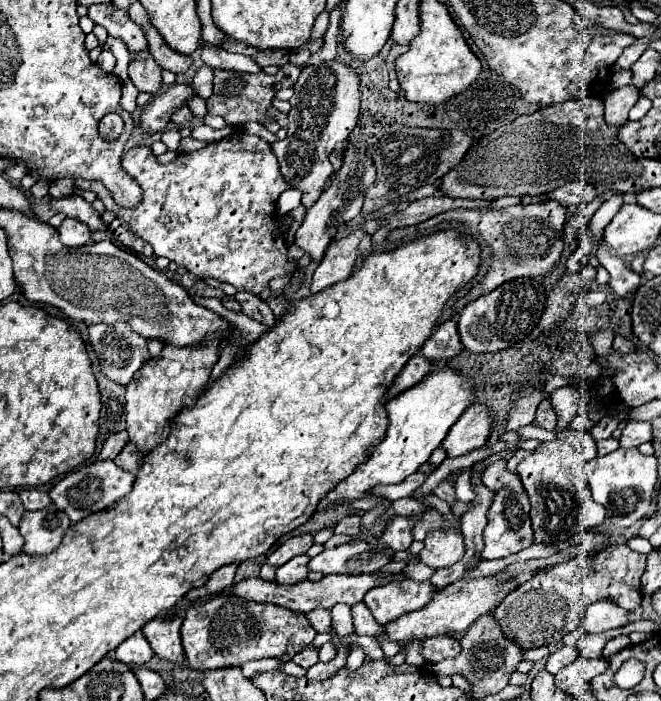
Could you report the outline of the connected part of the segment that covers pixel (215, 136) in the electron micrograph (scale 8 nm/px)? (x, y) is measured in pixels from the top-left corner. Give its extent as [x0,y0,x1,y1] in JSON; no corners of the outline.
[192,124,234,142]

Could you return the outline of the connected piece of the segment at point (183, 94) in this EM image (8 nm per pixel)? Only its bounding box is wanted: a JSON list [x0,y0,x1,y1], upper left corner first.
[140,84,194,134]

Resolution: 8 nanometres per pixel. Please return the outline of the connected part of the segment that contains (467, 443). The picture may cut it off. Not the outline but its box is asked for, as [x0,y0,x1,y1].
[442,404,492,458]

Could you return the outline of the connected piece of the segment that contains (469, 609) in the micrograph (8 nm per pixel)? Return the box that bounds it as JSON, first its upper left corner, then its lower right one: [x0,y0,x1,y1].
[384,576,514,642]

